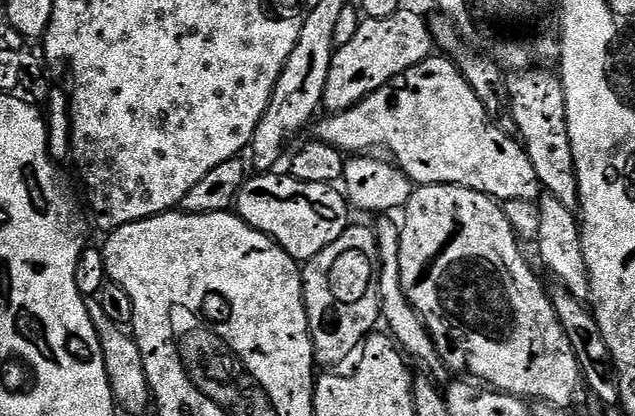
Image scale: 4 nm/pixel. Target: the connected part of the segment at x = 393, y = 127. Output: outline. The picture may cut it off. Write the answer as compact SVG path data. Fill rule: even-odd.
M430 57L424 59L419 65L415 65L411 69L407 69L402 75L396 75L387 85L383 85L375 93L368 95L363 101L359 101L359 105L355 105L346 111L326 114L325 120L321 124L318 122L316 138L322 143L337 147L343 153L373 153L376 147L382 147L385 152L391 156L392 162L396 163L401 171L415 185L424 185L427 183L450 183L451 185L459 185L466 187L472 191L478 191L489 196L490 199L498 201L527 201L536 200L542 194L543 188L541 182L535 177L535 168L532 167L531 161L527 157L524 146L514 136L505 134L494 120L489 118L487 109L483 109L483 101L479 101L479 97L475 97L475 89L471 89L471 85L467 85L467 81L463 77L460 67L449 57Z

